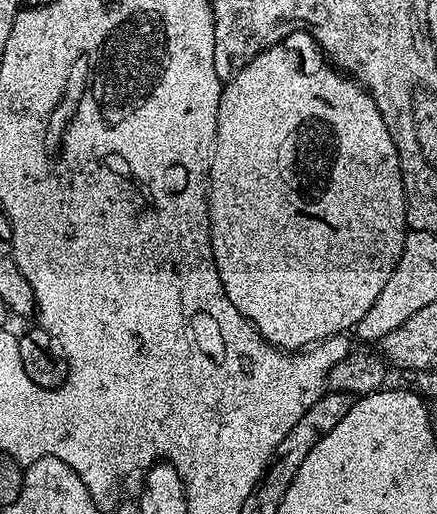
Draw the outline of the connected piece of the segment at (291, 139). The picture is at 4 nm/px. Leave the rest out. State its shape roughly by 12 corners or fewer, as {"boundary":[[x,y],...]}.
{"boundary":[[295,30],[222,85],[209,239],[271,345],[352,331],[399,152]]}

